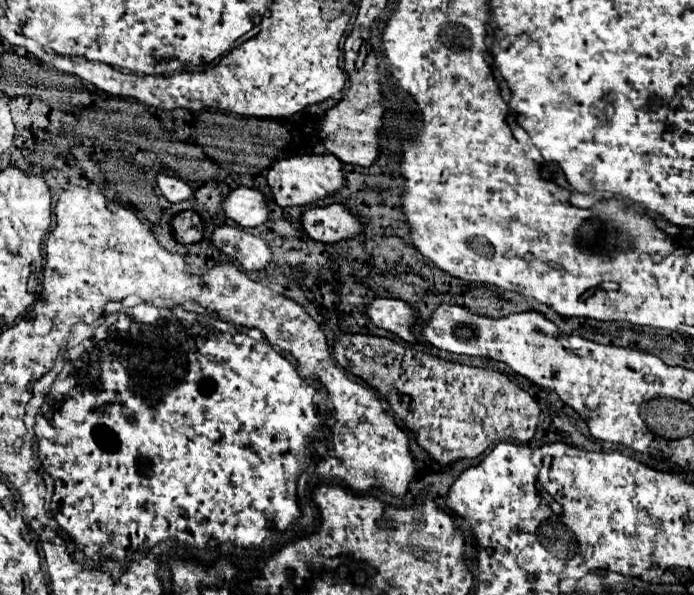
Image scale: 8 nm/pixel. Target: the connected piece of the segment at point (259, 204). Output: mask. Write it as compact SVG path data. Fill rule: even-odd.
M238 187L222 201L222 213L240 227L256 227L268 219L266 199L258 189Z

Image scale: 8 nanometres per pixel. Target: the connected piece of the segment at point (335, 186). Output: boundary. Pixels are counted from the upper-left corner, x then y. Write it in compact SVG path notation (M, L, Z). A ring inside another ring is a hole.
M328 153L326 155L294 155L294 157L286 157L272 163L268 169L266 181L272 191L272 201L280 207L290 207L290 205L314 203L338 191L344 185L344 173L342 173L342 163L334 155L328 155Z

